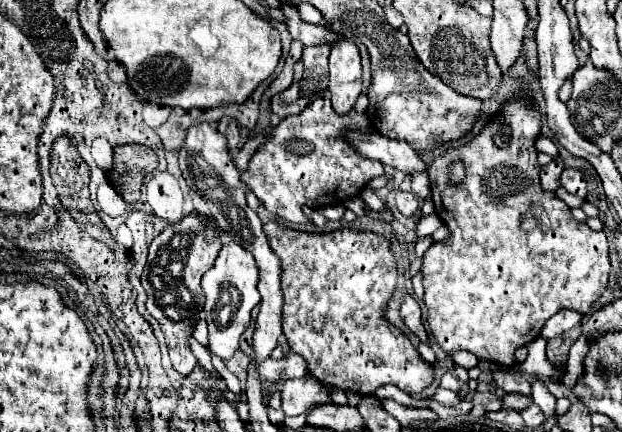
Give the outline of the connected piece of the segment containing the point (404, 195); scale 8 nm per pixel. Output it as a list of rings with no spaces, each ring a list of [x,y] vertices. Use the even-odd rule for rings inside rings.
[[[397,191],[395,203],[397,203],[397,209],[399,209],[403,215],[413,215],[413,213],[417,213],[417,209],[419,209],[417,197],[415,197],[413,193],[407,193],[407,191]]]

